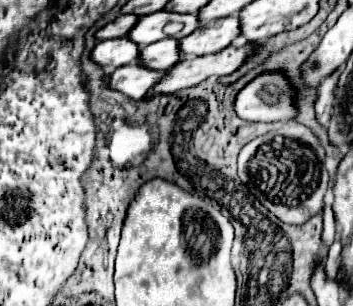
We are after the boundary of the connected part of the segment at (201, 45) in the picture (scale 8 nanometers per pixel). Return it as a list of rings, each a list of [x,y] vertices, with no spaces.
[[[235,16],[211,20],[207,26],[197,28],[187,38],[179,40],[181,56],[205,56],[215,54],[231,44],[239,36],[239,20]]]

